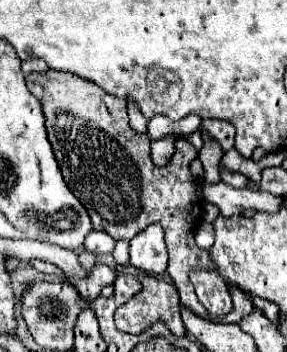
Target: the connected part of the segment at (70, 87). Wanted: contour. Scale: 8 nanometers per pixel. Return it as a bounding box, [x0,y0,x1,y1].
[26,70,254,324]

